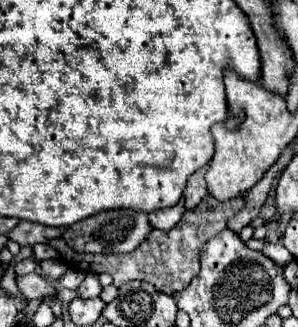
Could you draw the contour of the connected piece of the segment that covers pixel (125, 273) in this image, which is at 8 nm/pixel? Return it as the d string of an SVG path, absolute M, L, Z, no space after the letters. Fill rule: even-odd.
M211 194L205 196L205 200L193 208L187 210L183 214L183 218L179 220L179 224L171 230L153 230L149 234L149 238L133 252L129 254L77 254L75 250L71 250L63 238L59 240L51 240L47 242L53 250L57 250L65 262L69 266L75 266L79 270L85 272L107 272L113 276L113 286L123 286L129 280L145 280L151 282L159 292L163 294L175 294L183 288L187 288L187 284L199 274L201 268L201 250L203 244L211 238L215 238L217 234L221 234L227 228L227 220L231 218L231 214L237 214L239 210L243 210L245 206L245 198L243 196L235 196L227 202L221 202L217 198L213 198Z

